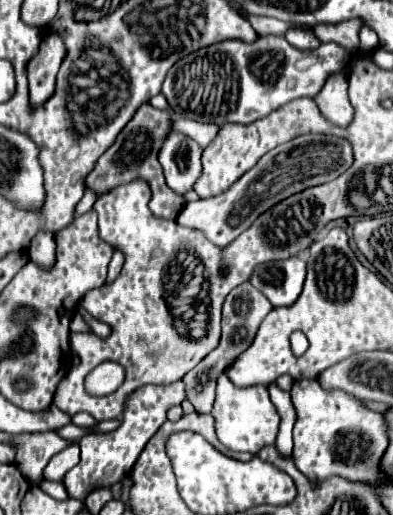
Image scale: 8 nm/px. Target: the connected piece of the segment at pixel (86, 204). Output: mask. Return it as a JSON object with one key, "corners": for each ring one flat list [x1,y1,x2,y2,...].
{"corners":[[88,189,86,193,84,193,84,197,82,197,82,201,76,205,76,217,78,215,82,215,82,213,86,213,86,211,90,211,92,209,92,205,94,205,94,201,96,201,96,191,92,191,92,189]]}

